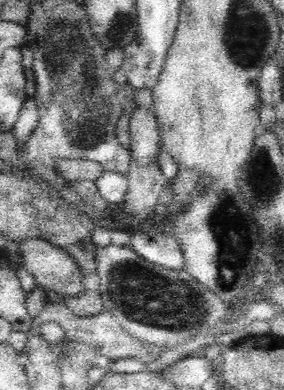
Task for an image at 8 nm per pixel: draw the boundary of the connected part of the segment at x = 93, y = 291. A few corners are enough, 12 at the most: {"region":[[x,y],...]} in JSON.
{"region":[[85,276],[85,293],[62,300],[47,291],[49,300],[63,301],[74,316],[105,311],[99,277]]}

